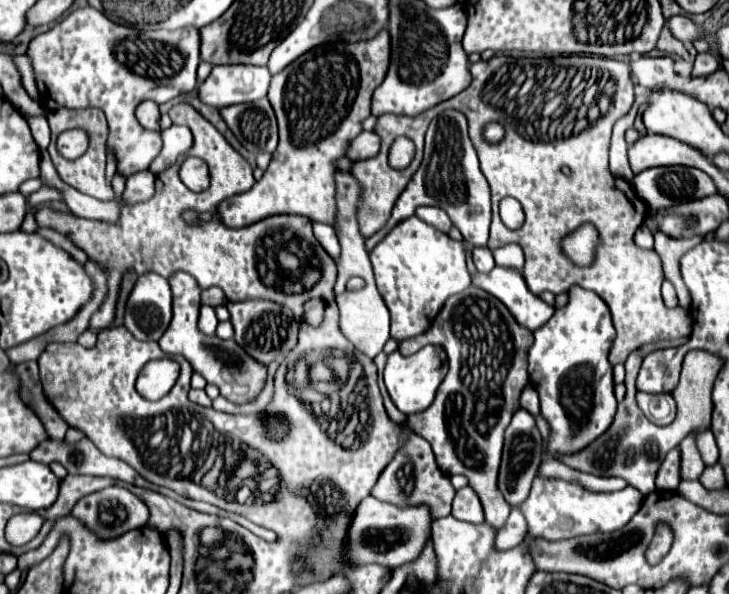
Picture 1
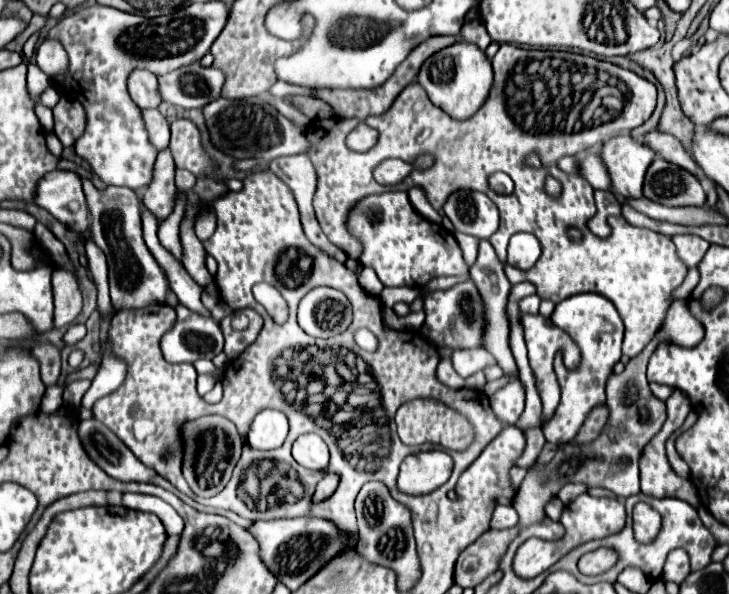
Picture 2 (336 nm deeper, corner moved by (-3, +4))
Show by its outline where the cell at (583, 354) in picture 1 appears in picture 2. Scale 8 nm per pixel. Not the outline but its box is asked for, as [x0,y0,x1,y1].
[542,294,624,444]

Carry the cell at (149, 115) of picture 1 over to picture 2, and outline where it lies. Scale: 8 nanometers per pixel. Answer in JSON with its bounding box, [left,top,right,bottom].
[128,70,160,108]

